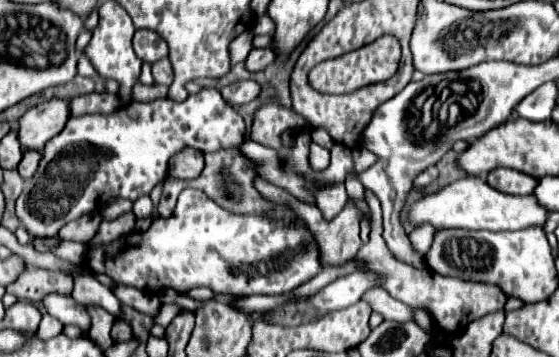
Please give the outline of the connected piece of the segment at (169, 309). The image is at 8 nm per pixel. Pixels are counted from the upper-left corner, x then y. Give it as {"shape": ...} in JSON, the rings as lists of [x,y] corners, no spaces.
{"shape":[[[163,304],[161,312],[153,318],[153,322],[155,322],[155,324],[161,324],[161,326],[167,326],[179,312],[181,312],[181,306],[175,306],[175,304]]]}

